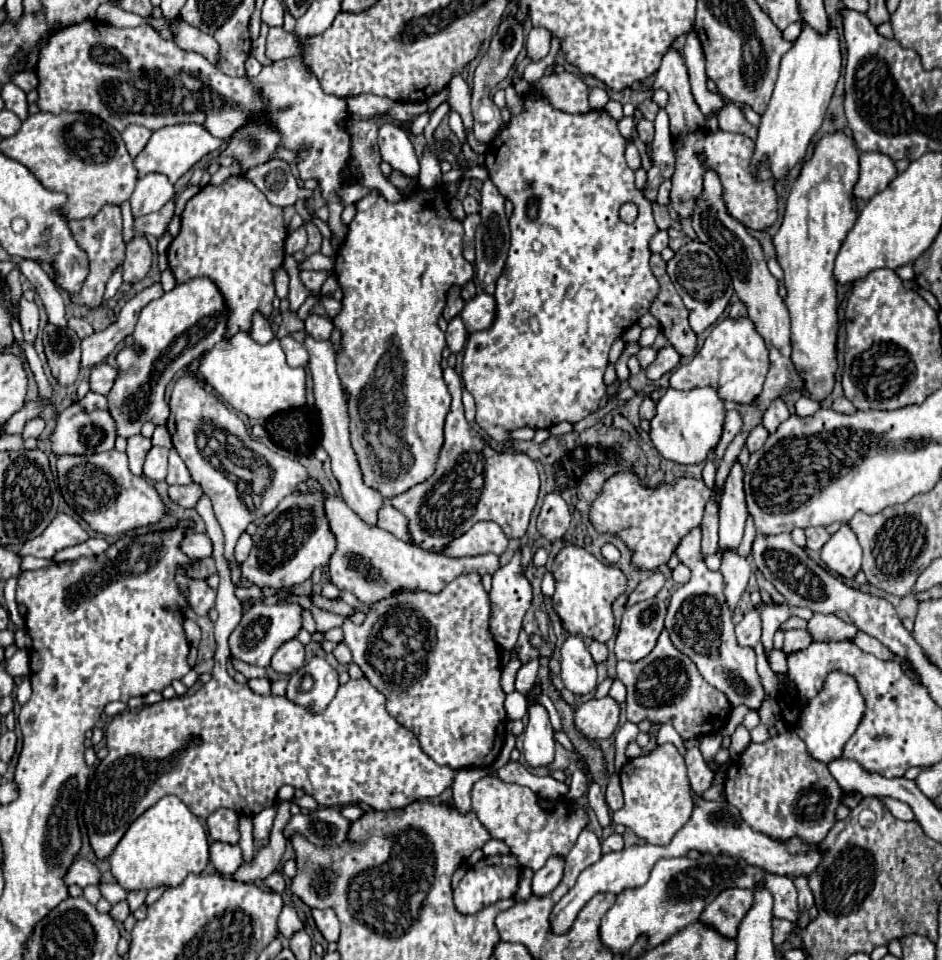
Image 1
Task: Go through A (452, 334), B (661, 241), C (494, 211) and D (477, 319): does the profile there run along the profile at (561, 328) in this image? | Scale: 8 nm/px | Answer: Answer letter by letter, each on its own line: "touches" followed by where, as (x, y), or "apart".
A: touches (465, 342)
B: touches (649, 241)
C: touches (506, 257)
D: touches (493, 320)

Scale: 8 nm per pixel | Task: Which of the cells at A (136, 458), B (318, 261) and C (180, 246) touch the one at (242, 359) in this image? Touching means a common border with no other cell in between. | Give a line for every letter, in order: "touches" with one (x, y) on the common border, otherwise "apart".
A: apart
B: apart
C: touches (236, 333)

